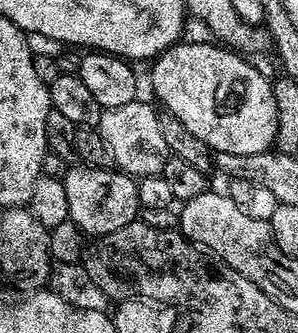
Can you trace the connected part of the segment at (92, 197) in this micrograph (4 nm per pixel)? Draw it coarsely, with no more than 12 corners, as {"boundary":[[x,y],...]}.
{"boundary":[[72,165],[69,221],[101,236],[139,217],[138,182],[117,168]]}

